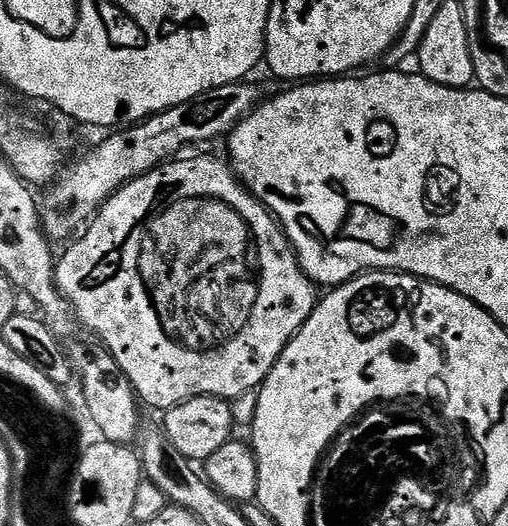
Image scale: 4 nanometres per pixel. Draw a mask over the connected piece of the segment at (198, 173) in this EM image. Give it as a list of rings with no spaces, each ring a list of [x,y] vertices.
[[[224,156],[221,157],[193,157],[190,161],[174,159],[158,169],[152,169],[150,173],[144,173],[142,177],[128,181],[97,210],[97,216],[88,222],[84,232],[68,246],[70,249],[62,257],[60,254],[56,258],[57,287],[69,300],[78,322],[84,328],[86,325],[101,340],[98,342],[108,349],[115,363],[119,363],[119,367],[133,384],[140,404],[150,405],[158,411],[173,409],[179,403],[196,397],[232,399],[260,390],[267,375],[275,367],[279,355],[283,355],[293,336],[305,326],[319,300],[318,286],[302,271],[297,254],[293,252],[293,244],[287,239],[285,230],[277,222],[273,212],[241,184],[232,164]]]

